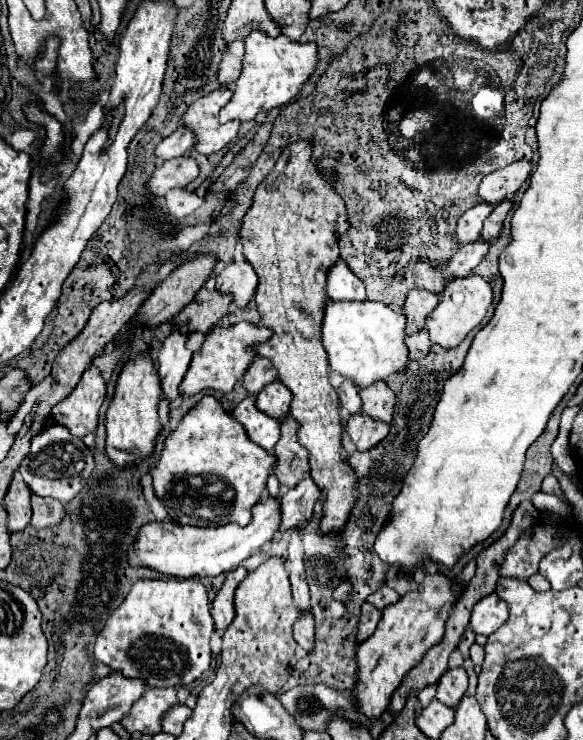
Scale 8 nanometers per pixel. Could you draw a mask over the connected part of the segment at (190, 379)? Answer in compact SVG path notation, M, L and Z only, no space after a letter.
M238 322L238 324L232 324L232 326L214 326L198 352L194 352L192 356L192 362L190 362L190 368L180 384L180 394L182 396L192 396L192 394L198 394L202 390L216 390L216 392L222 392L222 394L228 394L232 392L236 380L240 380L250 364L250 358L256 356L256 352L252 350L252 344L256 344L258 340L266 340L266 336L270 336L270 330L268 328L262 328L262 326L254 326L250 322Z

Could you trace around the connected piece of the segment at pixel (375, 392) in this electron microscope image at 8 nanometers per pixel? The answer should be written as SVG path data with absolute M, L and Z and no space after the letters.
M386 382L370 384L366 388L360 388L358 392L360 392L360 398L362 398L362 410L364 410L366 416L370 416L374 420L386 420L386 422L392 420L396 396L386 386Z

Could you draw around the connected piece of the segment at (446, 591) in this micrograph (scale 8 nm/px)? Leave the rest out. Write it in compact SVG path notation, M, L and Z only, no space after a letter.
M426 574L422 584L418 584L416 592L404 594L396 604L390 604L382 610L382 618L376 626L376 632L358 644L356 650L356 684L350 690L350 702L354 708L364 714L368 720L380 718L386 712L394 690L400 686L402 678L418 666L422 656L442 640L444 624L448 620L448 612L454 606L456 598L462 594L462 586L456 582L448 582L442 574Z

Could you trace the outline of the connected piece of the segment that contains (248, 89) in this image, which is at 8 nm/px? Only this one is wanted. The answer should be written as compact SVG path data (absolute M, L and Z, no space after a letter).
M252 32L246 38L246 54L244 54L244 68L240 78L234 82L234 94L226 108L220 110L218 120L224 124L228 120L254 120L258 112L272 110L276 106L288 104L302 88L302 84L310 78L318 64L316 44L298 44L286 40L286 36L268 38L262 32Z

